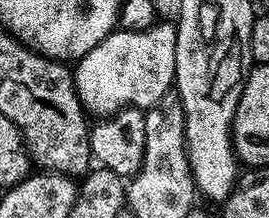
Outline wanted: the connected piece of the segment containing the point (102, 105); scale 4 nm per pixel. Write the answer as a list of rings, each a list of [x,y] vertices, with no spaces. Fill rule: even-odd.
[[[157,20],[144,30],[117,28],[74,65],[76,93],[89,110],[97,109],[100,115],[121,107],[147,111],[163,101],[175,79],[176,27],[171,20]]]

